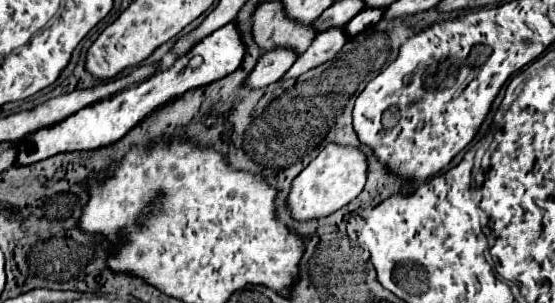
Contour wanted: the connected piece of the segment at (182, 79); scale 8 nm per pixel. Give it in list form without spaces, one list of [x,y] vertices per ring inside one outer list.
[[[228,23],[222,29],[204,37],[200,43],[196,43],[184,57],[178,57],[170,69],[154,73],[150,79],[114,95],[112,99],[104,99],[92,107],[84,107],[72,117],[52,127],[44,127],[36,133],[26,135],[20,141],[20,153],[16,165],[30,165],[34,161],[48,159],[56,153],[82,151],[82,149],[90,151],[112,145],[118,139],[122,139],[130,129],[140,125],[140,121],[144,121],[148,113],[154,113],[156,109],[160,109],[160,105],[168,105],[168,101],[176,101],[180,93],[188,93],[188,89],[200,89],[200,85],[210,85],[212,81],[218,81],[220,77],[226,77],[228,73],[236,71],[238,65],[242,63],[242,57],[244,57],[244,45],[240,41],[240,35],[234,23]]]

